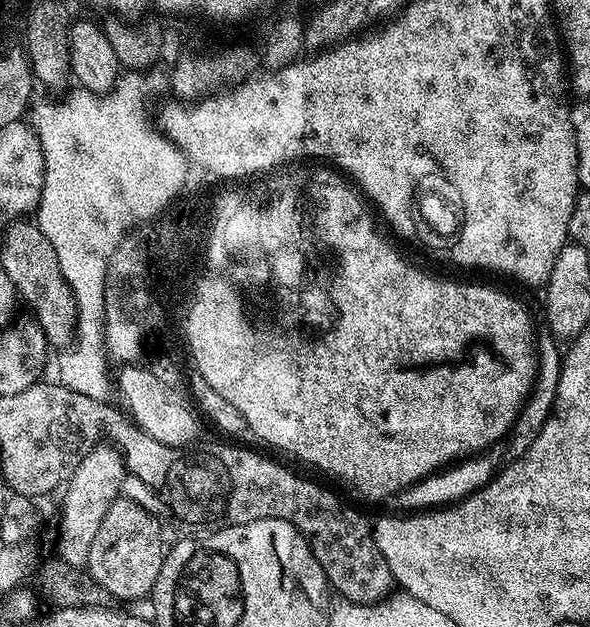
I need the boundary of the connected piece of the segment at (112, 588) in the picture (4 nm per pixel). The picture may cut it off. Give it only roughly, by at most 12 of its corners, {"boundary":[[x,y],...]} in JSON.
{"boundary":[[108,507],[87,574],[110,597],[148,597],[165,545],[156,515]]}

